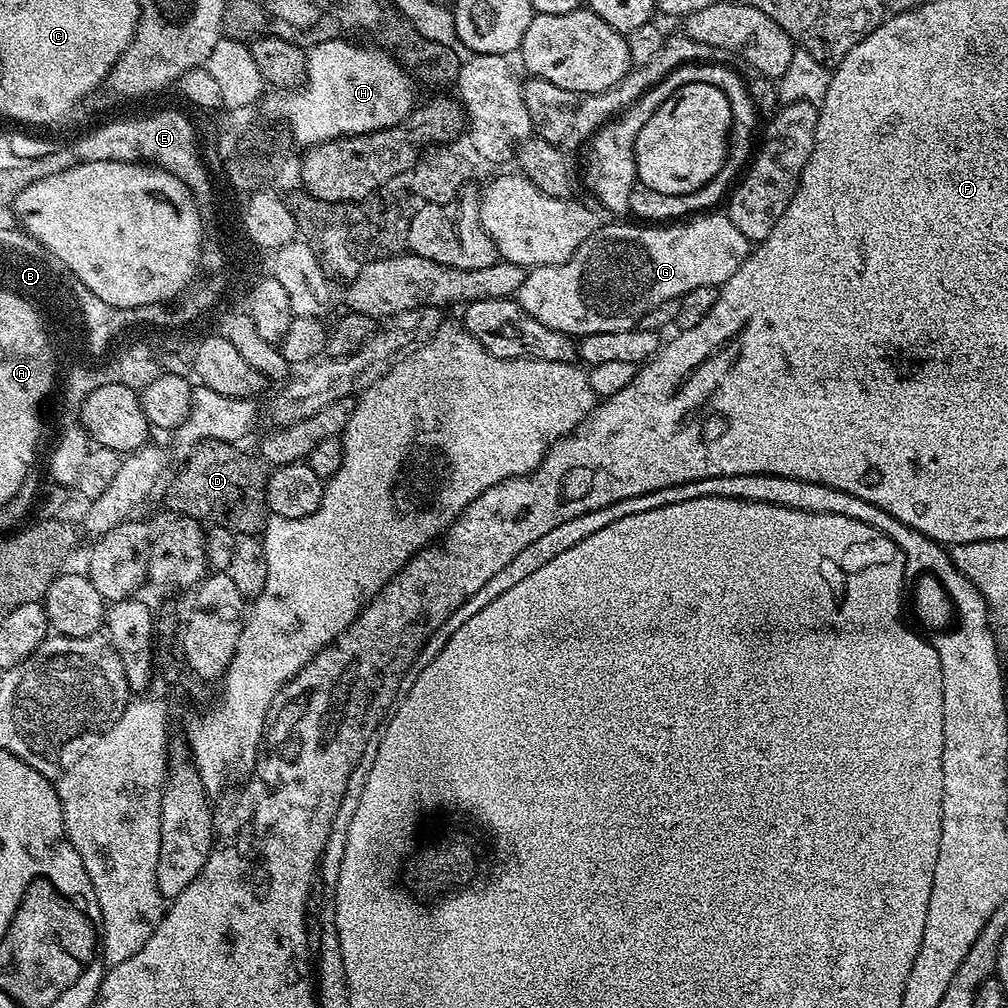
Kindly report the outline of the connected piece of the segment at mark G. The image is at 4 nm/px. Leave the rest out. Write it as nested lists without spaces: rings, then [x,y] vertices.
[[[700,214],[695,218],[689,219],[687,222],[672,222],[667,226],[645,226],[640,222],[631,222],[632,224],[624,224],[628,222],[605,223],[597,228],[593,236],[586,238],[586,242],[582,242],[582,246],[578,246],[578,250],[566,262],[547,264],[541,268],[531,269],[525,275],[522,286],[517,290],[514,298],[522,306],[522,310],[526,310],[526,314],[530,314],[530,318],[538,318],[538,322],[542,322],[542,326],[550,326],[550,330],[558,330],[562,334],[573,338],[583,338],[590,334],[606,334],[607,332],[635,328],[639,325],[640,319],[646,314],[650,314],[650,310],[662,306],[662,302],[679,300],[681,296],[686,295],[686,293],[698,286],[722,285],[732,277],[734,270],[738,270],[742,266],[742,262],[747,258],[750,251],[750,241],[742,234],[742,230],[738,230],[738,226],[734,226],[734,222],[728,220],[727,215],[712,215],[716,214]]]

